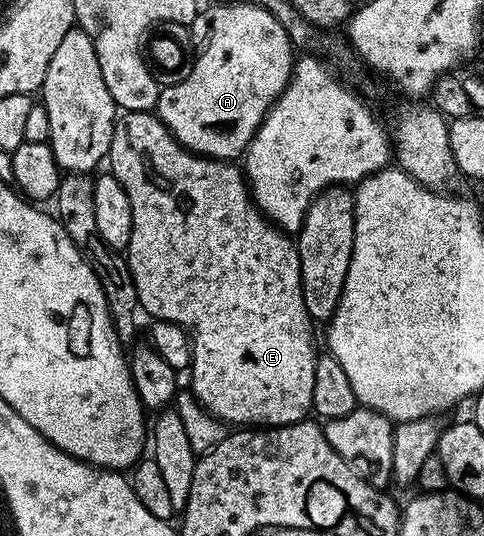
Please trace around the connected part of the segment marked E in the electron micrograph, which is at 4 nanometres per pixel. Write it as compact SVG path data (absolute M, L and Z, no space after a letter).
M130 110L121 113L112 130L112 143L108 149L107 165L110 172L126 188L126 196L130 196L132 209L132 231L130 244L126 251L128 271L132 274L134 288L138 292L140 310L149 314L149 319L162 322L173 322L188 331L192 343L192 384L190 390L196 401L216 419L224 424L233 422L236 428L275 428L305 421L312 409L314 396L314 368L318 357L318 349L312 343L314 323L306 312L306 304L302 300L302 280L300 279L300 257L296 251L296 243L279 226L268 221L252 201L249 183L239 165L232 160L206 158L203 154L194 154L187 150L175 136L162 124L155 113L147 110Z

